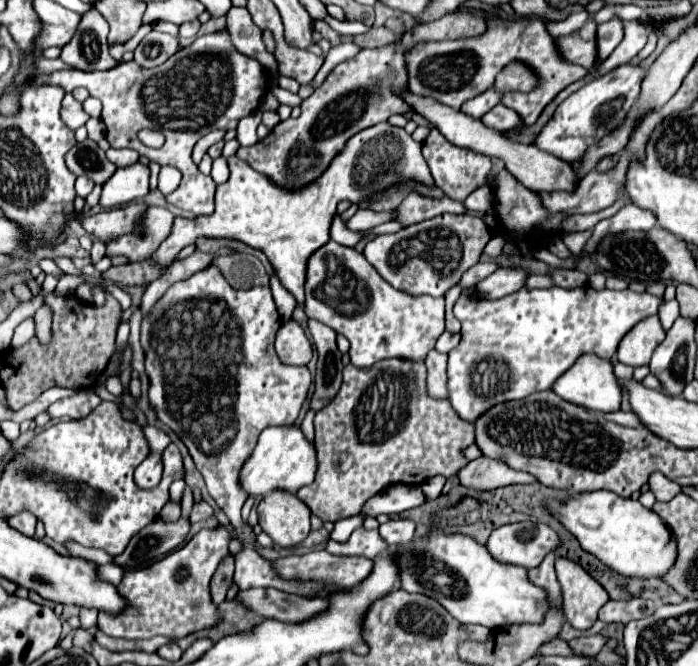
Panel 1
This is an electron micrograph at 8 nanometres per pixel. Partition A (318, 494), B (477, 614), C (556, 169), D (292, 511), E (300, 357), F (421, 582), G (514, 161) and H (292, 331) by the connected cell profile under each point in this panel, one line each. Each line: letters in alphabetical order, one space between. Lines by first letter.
A
B F
C G
D
E H

